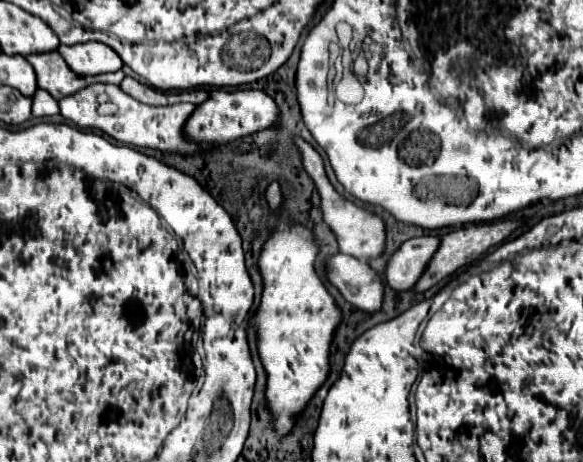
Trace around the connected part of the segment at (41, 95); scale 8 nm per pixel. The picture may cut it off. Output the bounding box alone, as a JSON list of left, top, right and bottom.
[33,89,59,117]

